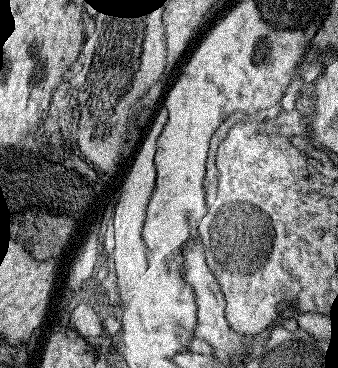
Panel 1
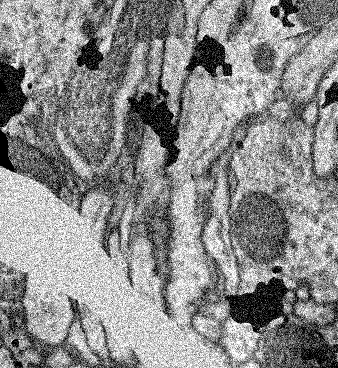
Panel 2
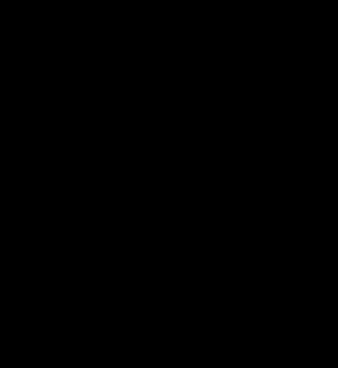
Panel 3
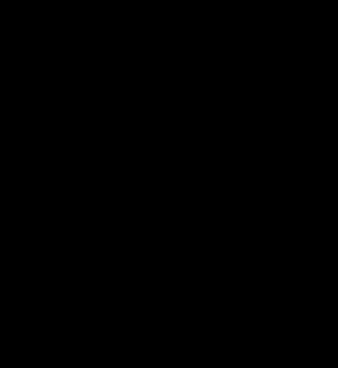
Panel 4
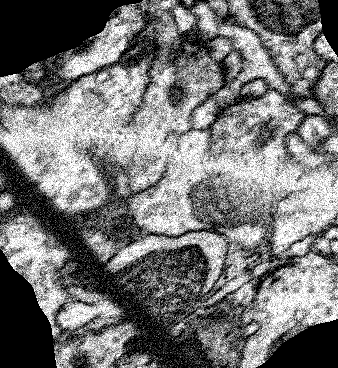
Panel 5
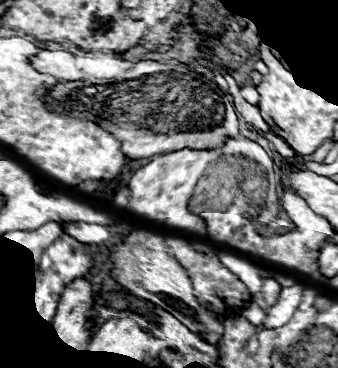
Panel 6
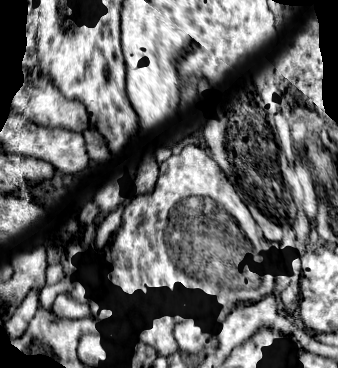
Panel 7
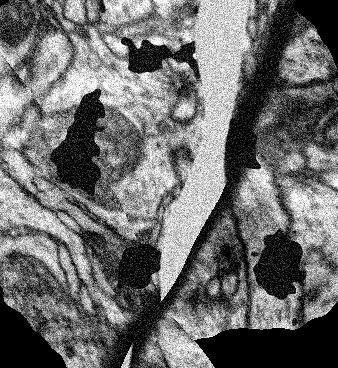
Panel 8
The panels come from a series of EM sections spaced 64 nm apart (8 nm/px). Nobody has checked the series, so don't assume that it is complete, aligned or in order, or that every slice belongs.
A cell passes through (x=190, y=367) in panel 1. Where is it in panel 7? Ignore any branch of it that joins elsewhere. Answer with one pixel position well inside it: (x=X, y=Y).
(x=191, y=337)

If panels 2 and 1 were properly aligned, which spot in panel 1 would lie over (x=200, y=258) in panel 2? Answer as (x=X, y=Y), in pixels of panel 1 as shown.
(x=168, y=286)

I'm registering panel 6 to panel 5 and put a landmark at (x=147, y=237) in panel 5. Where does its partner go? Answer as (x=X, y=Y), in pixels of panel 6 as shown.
(x=146, y=162)

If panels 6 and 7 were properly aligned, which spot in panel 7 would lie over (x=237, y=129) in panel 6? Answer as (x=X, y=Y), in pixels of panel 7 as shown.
(x=267, y=238)

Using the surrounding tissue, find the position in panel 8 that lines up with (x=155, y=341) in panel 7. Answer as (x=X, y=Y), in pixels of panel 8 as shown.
(x=94, y=32)

